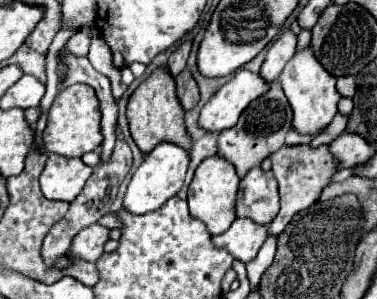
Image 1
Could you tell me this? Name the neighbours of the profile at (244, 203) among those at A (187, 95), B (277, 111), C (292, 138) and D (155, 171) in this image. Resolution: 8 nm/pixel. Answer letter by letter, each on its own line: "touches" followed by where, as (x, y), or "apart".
A: apart
B: touches (249, 170)
C: apart
D: apart

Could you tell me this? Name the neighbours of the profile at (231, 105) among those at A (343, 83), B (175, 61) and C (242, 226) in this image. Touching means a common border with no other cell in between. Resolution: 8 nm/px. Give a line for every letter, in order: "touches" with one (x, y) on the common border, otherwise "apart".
A: apart
B: apart
C: apart

